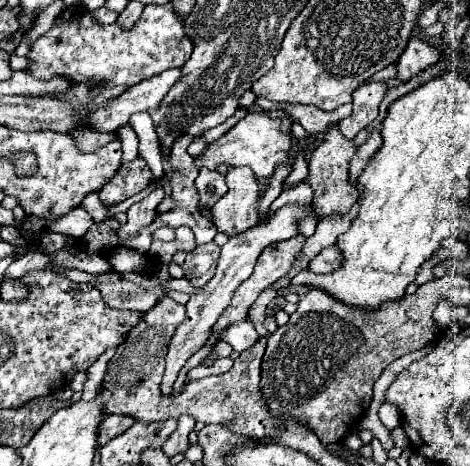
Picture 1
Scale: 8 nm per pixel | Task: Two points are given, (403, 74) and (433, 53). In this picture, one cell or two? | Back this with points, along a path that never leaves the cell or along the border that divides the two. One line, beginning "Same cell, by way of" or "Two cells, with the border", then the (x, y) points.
Same cell, by way of (408, 60)

